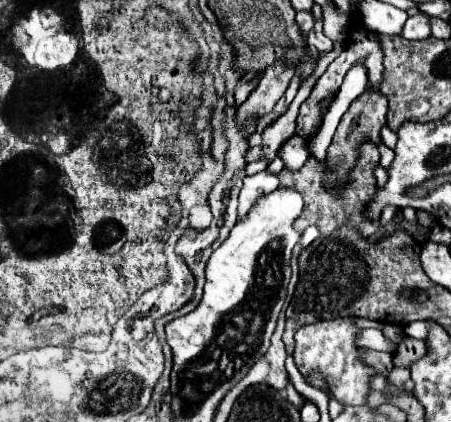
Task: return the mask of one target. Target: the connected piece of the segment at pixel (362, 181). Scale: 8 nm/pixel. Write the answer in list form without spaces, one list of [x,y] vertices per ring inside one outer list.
[[[364,141],[360,147],[358,147],[358,159],[356,159],[356,165],[352,167],[352,171],[348,173],[348,181],[344,185],[344,189],[338,189],[338,191],[332,191],[324,185],[324,177],[328,175],[326,173],[327,160],[320,162],[317,161],[312,155],[310,155],[302,169],[295,173],[282,171],[278,174],[280,181],[279,187],[284,189],[296,189],[302,197],[304,197],[304,211],[302,215],[294,221],[294,229],[298,233],[302,233],[306,227],[310,225],[316,225],[320,229],[320,237],[328,237],[330,233],[334,233],[340,225],[352,225],[358,233],[362,233],[364,237],[372,235],[378,231],[380,223],[370,223],[370,227],[364,227],[364,221],[360,217],[360,211],[364,209],[364,205],[368,203],[368,199],[372,197],[372,193],[376,191],[376,179],[374,179],[374,167],[378,165],[378,159],[380,159],[380,153],[378,153],[378,147],[372,143],[372,141]]]

